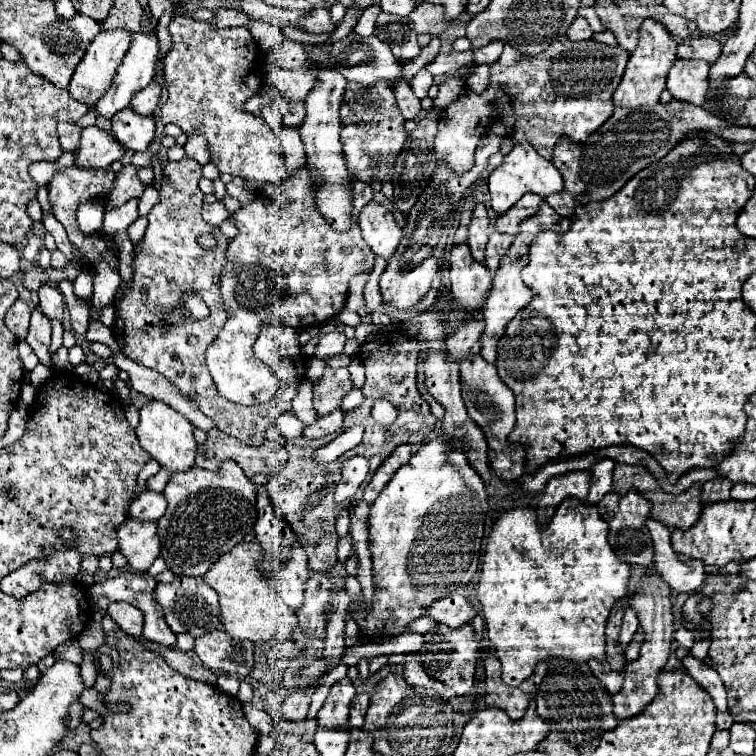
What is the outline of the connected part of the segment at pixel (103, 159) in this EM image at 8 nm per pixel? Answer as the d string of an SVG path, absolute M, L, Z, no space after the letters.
M87 127L81 131L75 165L83 169L107 169L111 163L119 161L123 153L125 149L119 141L113 141L97 127Z

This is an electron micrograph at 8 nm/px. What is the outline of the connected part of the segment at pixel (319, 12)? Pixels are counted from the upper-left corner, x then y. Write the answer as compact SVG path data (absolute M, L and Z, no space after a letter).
M321 7L313 11L313 17L307 17L303 23L303 31L307 33L331 33L337 29L337 23L331 19L329 9Z

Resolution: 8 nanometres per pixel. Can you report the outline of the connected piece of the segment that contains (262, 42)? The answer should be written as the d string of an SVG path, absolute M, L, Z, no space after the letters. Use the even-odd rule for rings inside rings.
M249 19L249 31L251 31L253 39L259 43L259 47L263 47L263 49L271 49L271 47L283 43L283 39L285 39L285 35L279 27L259 21L259 19Z

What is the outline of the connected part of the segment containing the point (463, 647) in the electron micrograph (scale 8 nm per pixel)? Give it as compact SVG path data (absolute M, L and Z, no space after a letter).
M439 625L435 631L425 633L425 643L419 653L419 661L429 677L439 679L445 687L453 689L456 695L470 693L475 682L475 665L479 655L479 643L473 635L471 625L463 625L461 629L449 629L447 625Z

